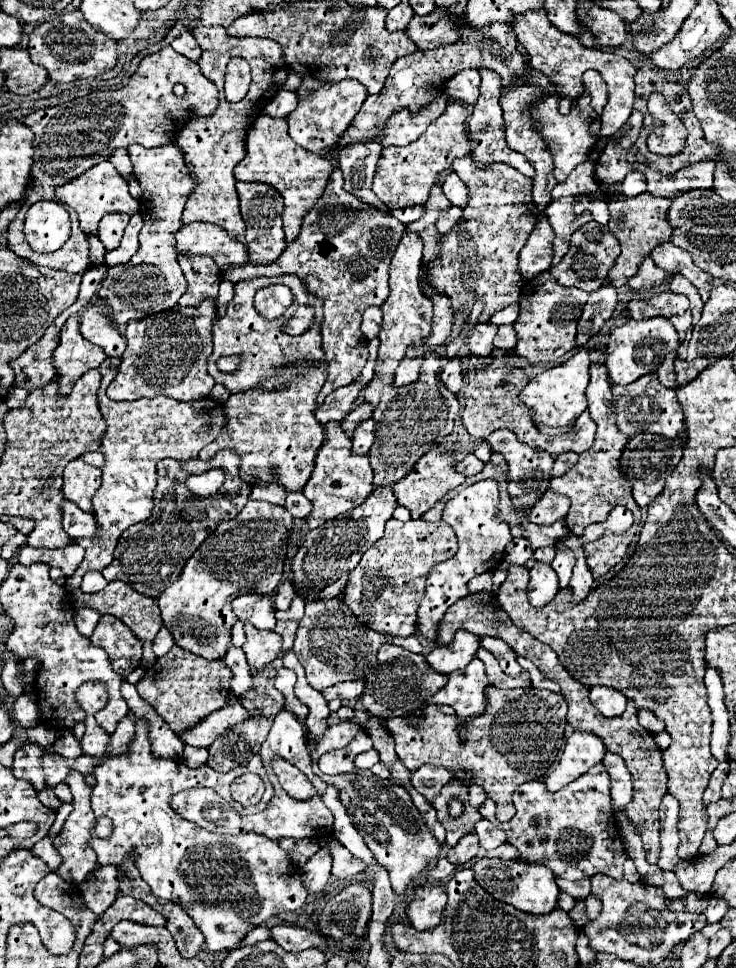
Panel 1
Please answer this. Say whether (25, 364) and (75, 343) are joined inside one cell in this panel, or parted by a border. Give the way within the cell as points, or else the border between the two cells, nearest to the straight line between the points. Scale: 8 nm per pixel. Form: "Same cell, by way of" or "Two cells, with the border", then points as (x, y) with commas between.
Two cells, with the border (57, 380), (58, 370), (54, 365), (54, 353), (57, 346), (59, 346), (59, 334), (62, 327), (69, 319), (69, 316), (72, 316), (72, 313)

